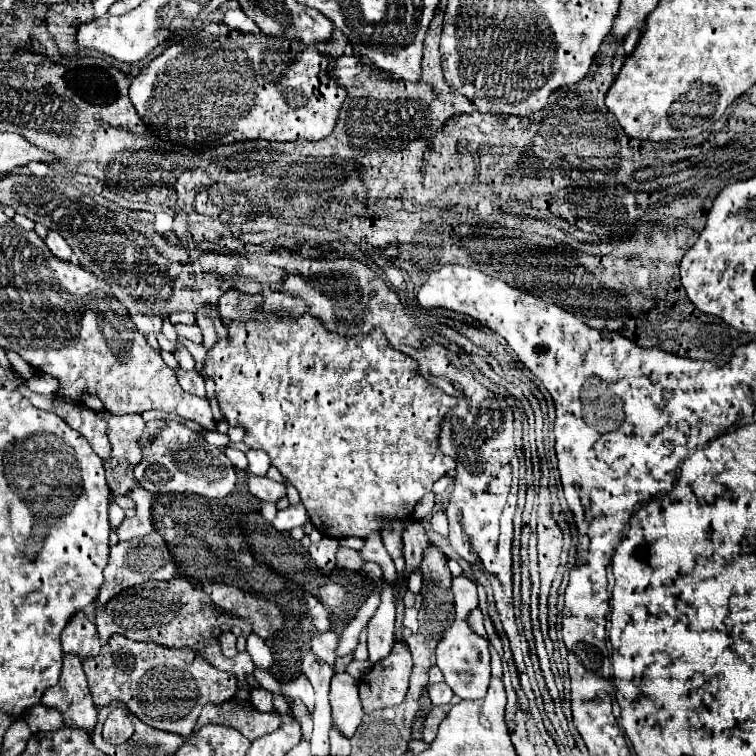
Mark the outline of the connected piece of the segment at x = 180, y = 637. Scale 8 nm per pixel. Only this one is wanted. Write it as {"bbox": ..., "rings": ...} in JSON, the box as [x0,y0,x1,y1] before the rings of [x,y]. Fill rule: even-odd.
{"bbox":[94,578,254,688],"rings":[[[172,578],[166,582],[146,582],[138,584],[134,588],[128,588],[126,592],[120,592],[110,600],[106,606],[96,608],[94,624],[98,630],[98,640],[108,642],[112,634],[122,634],[130,640],[142,640],[142,642],[156,642],[170,648],[182,648],[192,646],[208,658],[210,664],[218,666],[220,670],[234,672],[240,680],[240,686],[248,688],[244,676],[254,670],[252,658],[248,652],[240,652],[234,658],[222,656],[222,650],[218,648],[218,640],[212,638],[212,628],[222,624],[234,624],[236,618],[230,614],[224,614],[214,606],[214,602],[196,586],[192,586],[186,578]]]}

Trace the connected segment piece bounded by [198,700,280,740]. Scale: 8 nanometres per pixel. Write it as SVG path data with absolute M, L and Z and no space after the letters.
M228 700L222 706L206 706L198 718L198 728L202 724L228 724L238 728L248 740L256 740L264 734L270 734L280 726L280 718L274 712L258 712L252 704L236 704L234 700Z

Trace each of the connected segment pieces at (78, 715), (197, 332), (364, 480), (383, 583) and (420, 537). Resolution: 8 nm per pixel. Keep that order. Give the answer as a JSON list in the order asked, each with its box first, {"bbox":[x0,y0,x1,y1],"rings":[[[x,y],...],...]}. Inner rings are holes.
[{"bbox":[42,654,98,730],"rings":[[[64,654],[60,682],[52,690],[44,692],[42,704],[60,710],[66,726],[88,730],[96,726],[98,708],[90,696],[88,682],[82,672],[82,660],[76,654]]]},{"bbox":[174,324,203,342],"rings":[[[174,324],[176,332],[180,336],[184,336],[192,342],[203,342],[203,335],[198,324],[192,324],[192,326],[184,326],[184,324]]]},{"bbox":[202,288,458,538],"rings":[[[236,288],[226,290],[218,300],[218,314],[220,314],[222,324],[228,330],[228,336],[220,338],[214,344],[214,348],[210,348],[206,352],[206,362],[204,362],[204,368],[202,368],[202,376],[214,380],[218,404],[220,404],[220,410],[224,414],[224,418],[230,422],[230,426],[242,426],[246,430],[244,442],[250,448],[258,448],[258,450],[268,452],[268,456],[272,460],[272,466],[276,466],[282,472],[282,476],[290,484],[294,484],[294,488],[300,492],[300,500],[306,506],[312,524],[324,536],[332,536],[332,538],[346,538],[346,536],[366,538],[368,534],[378,532],[378,528],[382,528],[386,522],[408,520],[412,516],[412,510],[418,504],[418,500],[426,492],[432,490],[432,484],[438,478],[442,478],[446,472],[456,468],[456,462],[450,456],[442,454],[438,436],[440,436],[440,428],[442,428],[448,412],[452,408],[456,408],[458,398],[442,392],[440,388],[434,388],[418,372],[416,360],[410,358],[408,354],[392,348],[380,328],[374,328],[368,334],[342,336],[338,332],[326,330],[322,320],[318,320],[312,314],[300,314],[296,318],[294,316],[278,316],[276,312],[268,312],[268,310],[264,312],[262,302],[264,302],[262,294],[246,294],[246,292],[240,292]]]},{"bbox":[367,578,396,664],"rings":[[[386,578],[376,580],[380,588],[381,604],[367,624],[368,660],[372,664],[384,660],[394,644],[396,608],[394,604],[392,584]]]},{"bbox":[404,520,430,574],"rings":[[[414,520],[408,524],[404,532],[404,558],[406,558],[406,574],[410,574],[416,566],[420,566],[424,550],[430,546],[430,538],[422,522]]]}]

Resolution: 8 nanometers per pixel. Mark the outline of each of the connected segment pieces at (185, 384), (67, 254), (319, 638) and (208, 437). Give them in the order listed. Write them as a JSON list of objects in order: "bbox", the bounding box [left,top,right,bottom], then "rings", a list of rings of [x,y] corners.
[{"bbox":[174,368,206,396],"rings":[[[176,368],[174,370],[174,376],[178,378],[178,384],[190,392],[190,394],[196,394],[196,396],[206,396],[204,394],[204,378],[196,372],[196,370],[182,370],[182,368]]]},{"bbox":[46,230,72,260],"rings":[[[48,230],[46,246],[48,246],[50,252],[52,252],[56,258],[60,258],[60,260],[70,260],[70,258],[72,258],[72,248],[68,246],[68,242],[66,242],[56,230]]]},{"bbox":[312,632,340,667],"rings":[[[320,632],[312,638],[312,650],[320,660],[324,660],[334,667],[338,640],[340,640],[340,636],[336,632]]]},{"bbox":[204,430,230,448],"rings":[[[214,430],[214,432],[204,432],[204,440],[210,442],[210,444],[214,444],[214,446],[218,446],[218,448],[228,446],[228,442],[230,442],[228,434],[222,434],[222,432],[218,432],[218,430]]]}]

